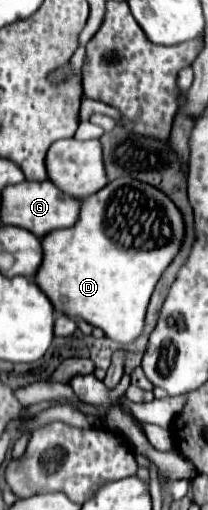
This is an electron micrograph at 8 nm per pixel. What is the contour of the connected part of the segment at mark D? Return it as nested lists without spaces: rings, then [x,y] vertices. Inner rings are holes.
[[[124,175],[82,201],[76,225],[42,239],[44,263],[36,283],[58,311],[72,319],[82,317],[128,347],[142,335],[150,295],[182,241],[184,219],[174,201],[158,187]]]

